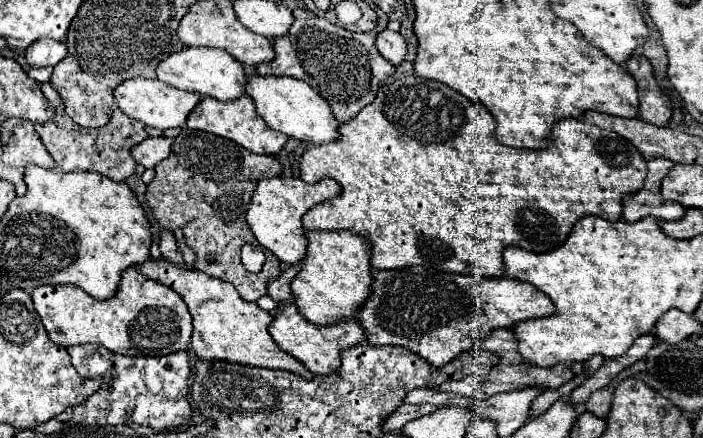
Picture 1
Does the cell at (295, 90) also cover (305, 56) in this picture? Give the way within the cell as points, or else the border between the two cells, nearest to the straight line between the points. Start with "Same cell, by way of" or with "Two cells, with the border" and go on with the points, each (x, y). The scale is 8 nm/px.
Two cells, with the border (258, 75), (265, 77), (285, 76), (307, 82), (322, 98), (328, 101), (336, 118), (341, 123)

